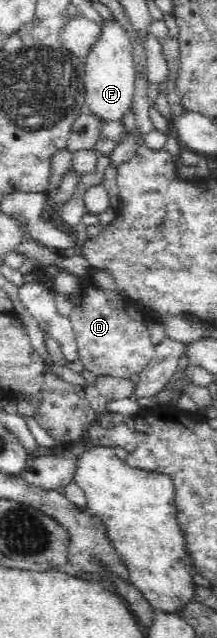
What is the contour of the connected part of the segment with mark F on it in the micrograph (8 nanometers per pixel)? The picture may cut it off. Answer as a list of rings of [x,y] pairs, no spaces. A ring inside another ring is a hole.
[[[112,18],[102,19],[104,25],[84,60],[85,101],[89,111],[103,123],[120,120],[133,107],[135,77],[131,41],[127,32]]]

